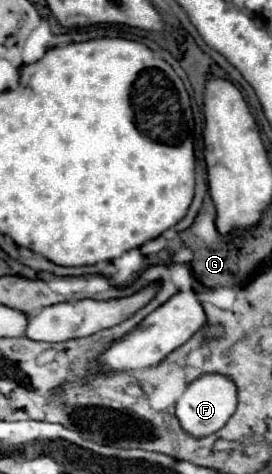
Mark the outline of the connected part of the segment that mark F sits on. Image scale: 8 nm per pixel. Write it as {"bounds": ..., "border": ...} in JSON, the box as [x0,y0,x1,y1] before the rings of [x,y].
{"bounds":[175,373,237,439],"border":[[[209,373],[187,385],[181,401],[175,407],[175,417],[179,419],[179,425],[185,433],[199,439],[199,437],[207,437],[219,431],[231,419],[231,415],[235,413],[235,407],[237,407],[235,383],[225,375]]]}

